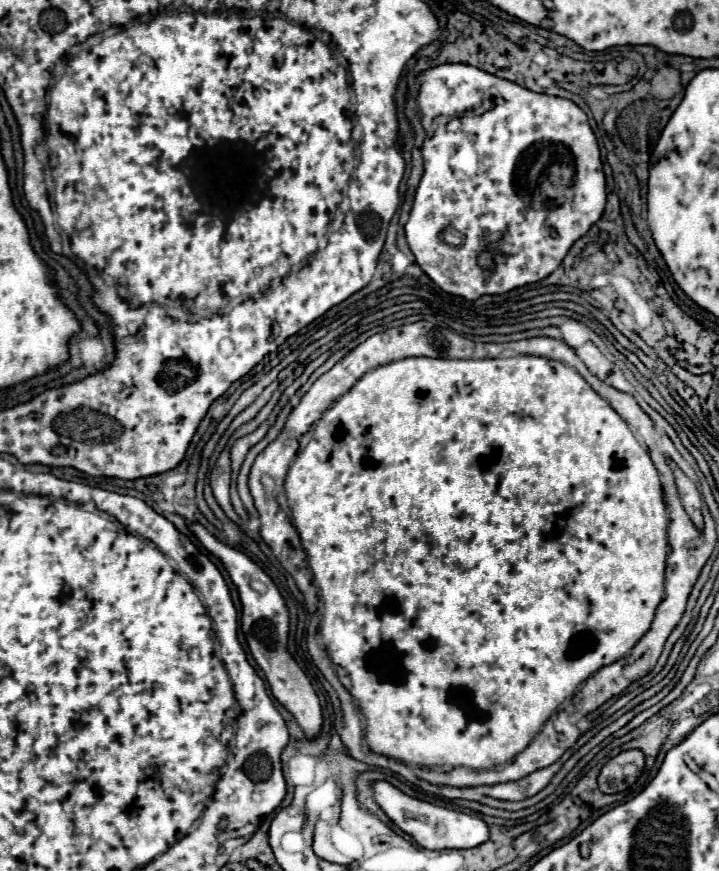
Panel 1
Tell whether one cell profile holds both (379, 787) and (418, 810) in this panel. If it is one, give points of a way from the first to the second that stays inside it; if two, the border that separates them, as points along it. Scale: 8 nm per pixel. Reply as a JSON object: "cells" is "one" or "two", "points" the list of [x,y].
{"cells":"one","points":[[398,801]]}

